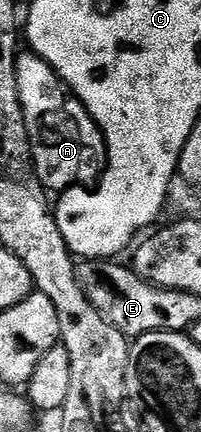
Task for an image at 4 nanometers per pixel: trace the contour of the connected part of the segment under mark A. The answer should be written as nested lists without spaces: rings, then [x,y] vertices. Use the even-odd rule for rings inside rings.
[[[30,51],[20,52],[17,59],[17,91],[25,111],[25,127],[29,127],[31,154],[41,183],[49,191],[70,189],[80,182],[91,183],[107,168],[107,145],[95,120],[63,80]],[[92,180],[92,181],[91,181]]]

